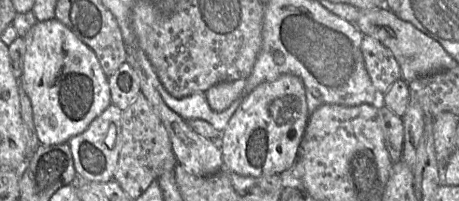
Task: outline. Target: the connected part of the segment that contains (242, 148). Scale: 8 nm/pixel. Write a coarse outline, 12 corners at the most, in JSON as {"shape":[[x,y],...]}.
{"shape":[[302,80],[243,96],[220,135],[224,170],[289,172],[309,118]]}

